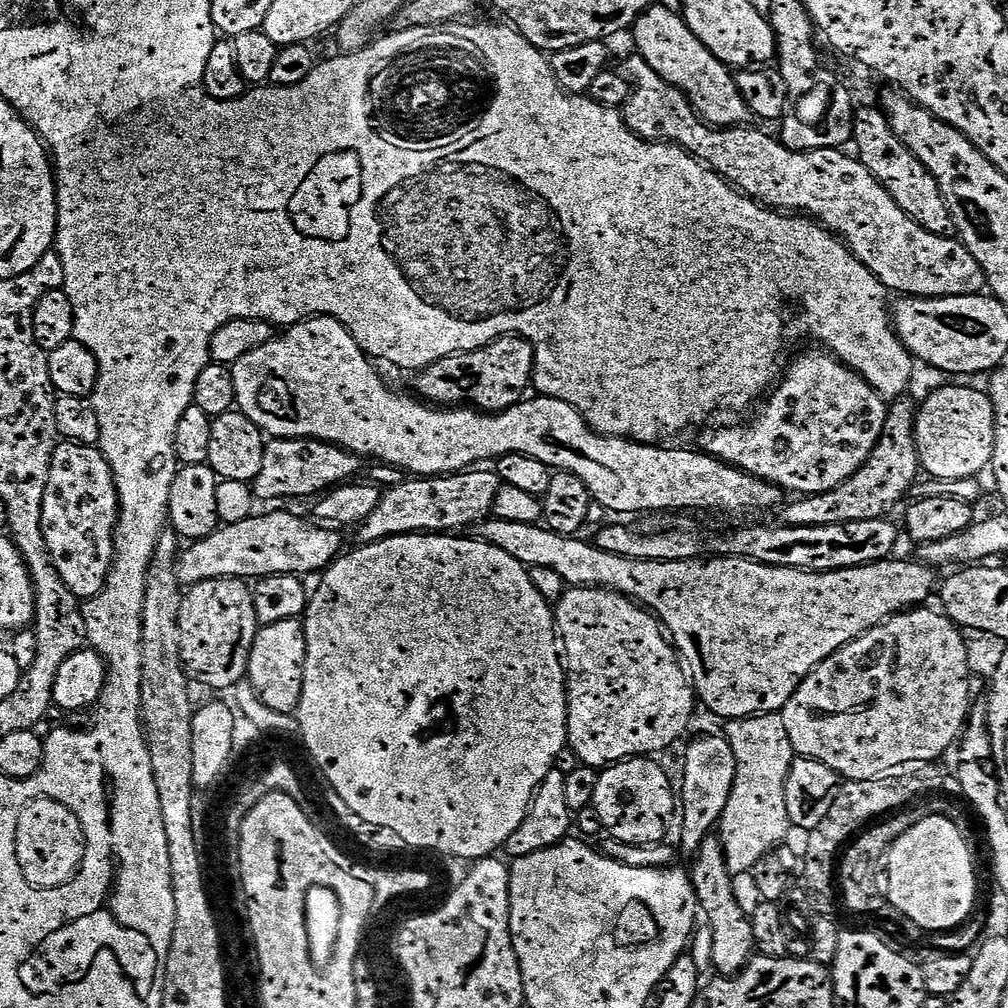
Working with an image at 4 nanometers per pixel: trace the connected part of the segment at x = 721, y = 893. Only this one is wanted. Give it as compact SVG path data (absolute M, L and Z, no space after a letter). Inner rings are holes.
M716 838L708 839L700 848L698 860L690 875L695 886L696 896L705 908L726 908L716 920L714 946L716 954L727 969L727 973L739 972L749 964L758 948L758 939L753 930L751 915L737 906L738 898L732 880L732 869L728 865L723 843Z

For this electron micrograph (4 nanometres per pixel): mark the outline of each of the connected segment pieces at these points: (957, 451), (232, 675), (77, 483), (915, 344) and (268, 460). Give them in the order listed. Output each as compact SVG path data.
M944 388L940 392L944 401L940 408L944 413L940 416L940 433L936 436L936 445L932 448L932 464L941 481L955 482L957 480L970 480L979 477L984 467L993 463L993 456L998 447L995 440L997 419L997 405L990 396L986 400L980 400L980 390L973 388Z
M243 579L204 580L201 584L191 585L187 589L184 604L179 608L180 617L180 655L187 671L196 676L208 688L228 688L242 681L248 674L248 663L252 647L256 641L258 621L253 589L247 588Z
M64 442L52 454L52 473L44 495L44 537L52 563L77 598L97 596L116 559L120 494L116 475L99 447Z
M906 296L900 300L895 303L893 313L896 333L917 361L933 364L944 372L982 374L982 342L972 348L972 320L976 320L976 310L982 310L982 302L976 302L976 296Z
M276 438L267 445L264 455L264 466L262 474L264 480L260 479L260 492L264 492L264 502L274 502L274 500L296 500L299 496L316 496L327 493L336 488L332 483L334 480L338 486L343 485L344 472L351 472L354 477L357 475L352 470L352 460L348 460L348 455L340 456L344 449L338 444L328 444L323 440L289 440L287 438Z

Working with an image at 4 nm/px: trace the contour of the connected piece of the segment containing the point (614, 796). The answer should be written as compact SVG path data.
M633 758L621 760L618 764L605 767L599 773L600 781L596 784L596 812L602 823L608 827L607 835L614 840L627 844L662 844L668 835L682 824L682 800L676 797L676 788L668 777L668 772L656 758Z

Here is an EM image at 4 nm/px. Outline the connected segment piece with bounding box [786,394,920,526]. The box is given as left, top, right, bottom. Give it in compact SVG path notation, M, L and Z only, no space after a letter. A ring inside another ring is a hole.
M911 395L893 401L888 407L884 432L867 463L850 478L839 483L834 491L816 493L813 496L795 500L786 516L792 526L810 524L847 524L850 521L885 519L892 513L904 496L904 489L912 483L917 474L920 458L916 442L916 404Z

